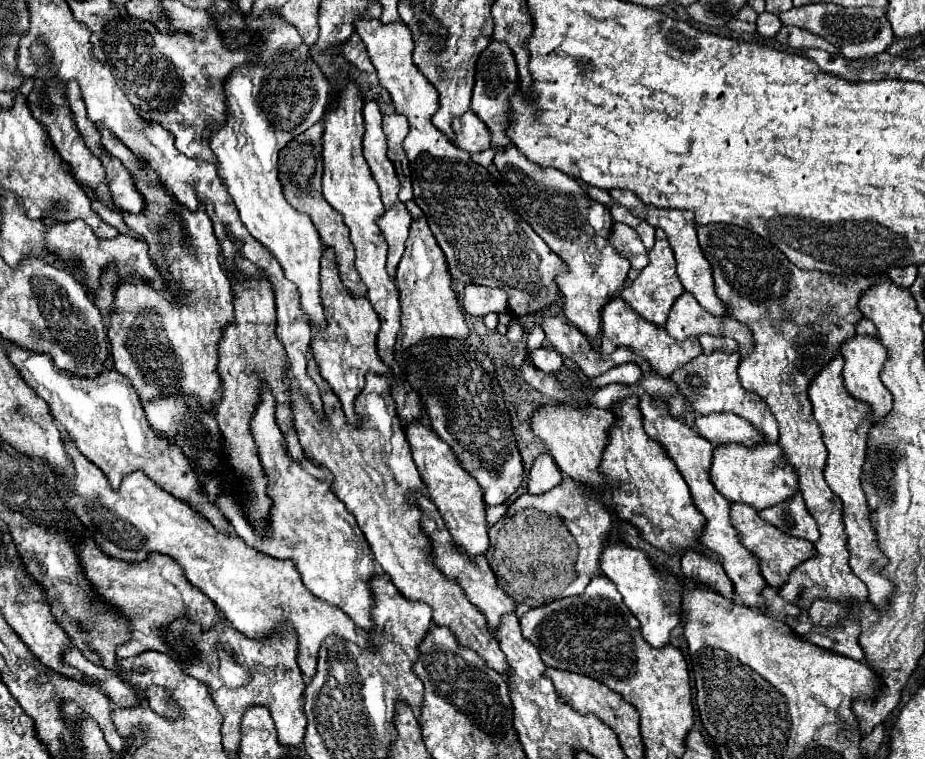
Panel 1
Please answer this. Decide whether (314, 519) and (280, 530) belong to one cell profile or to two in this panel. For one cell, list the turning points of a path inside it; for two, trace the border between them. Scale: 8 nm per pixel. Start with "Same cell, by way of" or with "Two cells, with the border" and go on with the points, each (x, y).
Same cell, by way of (293, 508)

